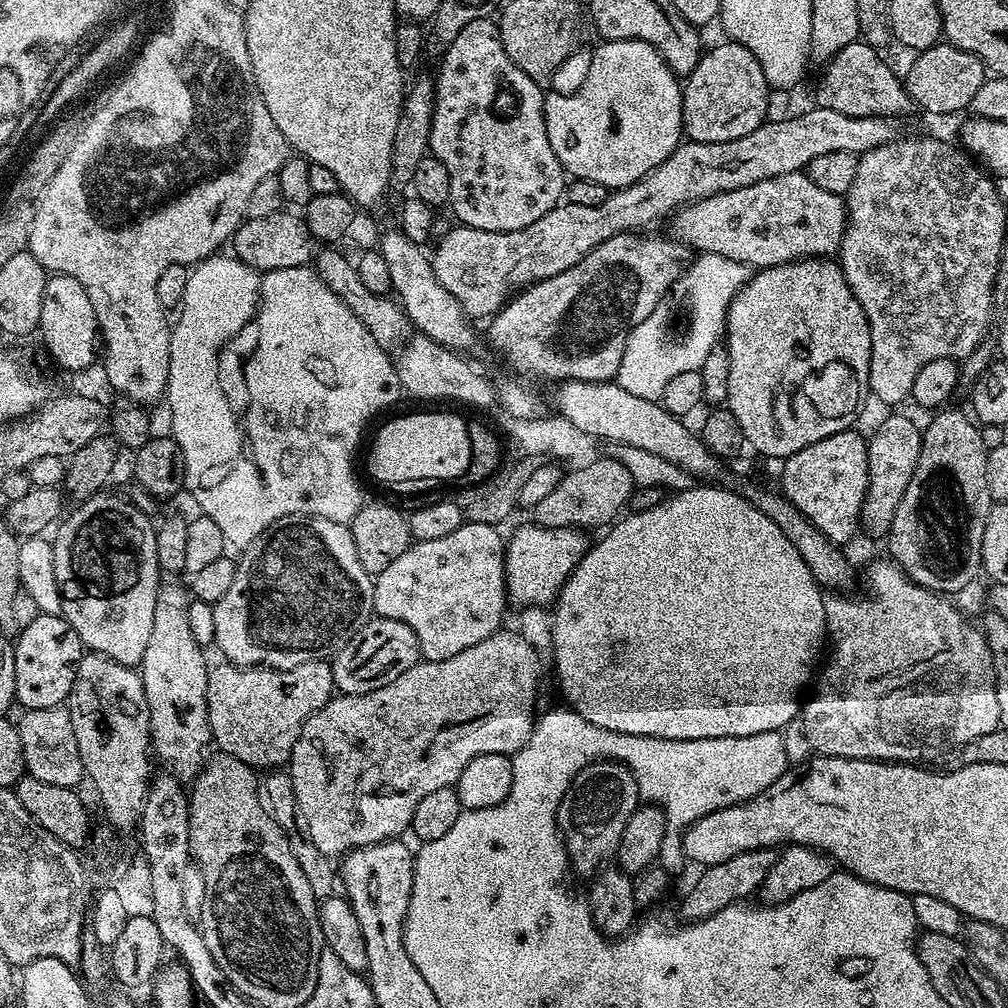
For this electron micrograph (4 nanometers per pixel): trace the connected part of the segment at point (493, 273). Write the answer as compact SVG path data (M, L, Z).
M812 106L801 116L789 120L772 120L760 124L758 130L750 130L746 138L734 138L730 142L681 142L650 174L628 188L609 191L598 206L574 206L561 202L551 208L538 222L513 232L491 232L455 226L440 242L436 253L431 253L432 269L454 294L469 318L491 318L504 307L517 290L523 290L538 280L554 278L570 266L578 266L590 250L602 242L623 232L639 233L648 230L659 220L667 221L685 204L710 198L742 186L754 186L766 178L778 174L790 174L807 169L814 158L830 154L834 150L846 150L863 154L893 139L893 121L886 116L858 118L850 114L838 114L823 106Z

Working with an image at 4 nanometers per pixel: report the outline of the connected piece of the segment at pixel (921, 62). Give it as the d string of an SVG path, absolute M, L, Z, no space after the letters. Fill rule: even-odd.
M938 42L932 48L923 49L920 56L908 68L908 73L903 73L904 88L913 105L932 116L952 116L969 107L984 85L986 69L974 53L958 50L958 46L947 42Z

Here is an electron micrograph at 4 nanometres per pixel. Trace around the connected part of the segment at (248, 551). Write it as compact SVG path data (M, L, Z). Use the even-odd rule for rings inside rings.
M287 516L278 522L274 522L256 539L253 544L243 549L239 557L234 574L234 583L230 585L230 591L225 594L217 604L212 605L214 610L214 648L221 652L227 663L236 665L237 668L254 668L263 666L266 668L293 668L302 662L311 660L328 660L333 654L340 651L350 638L364 625L365 620L371 620L374 616L372 606L373 573L367 572L358 559L358 550L354 550L354 538L348 524L339 524L330 518L321 516Z

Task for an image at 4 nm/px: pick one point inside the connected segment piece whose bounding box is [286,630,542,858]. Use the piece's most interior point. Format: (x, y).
(362, 763)

